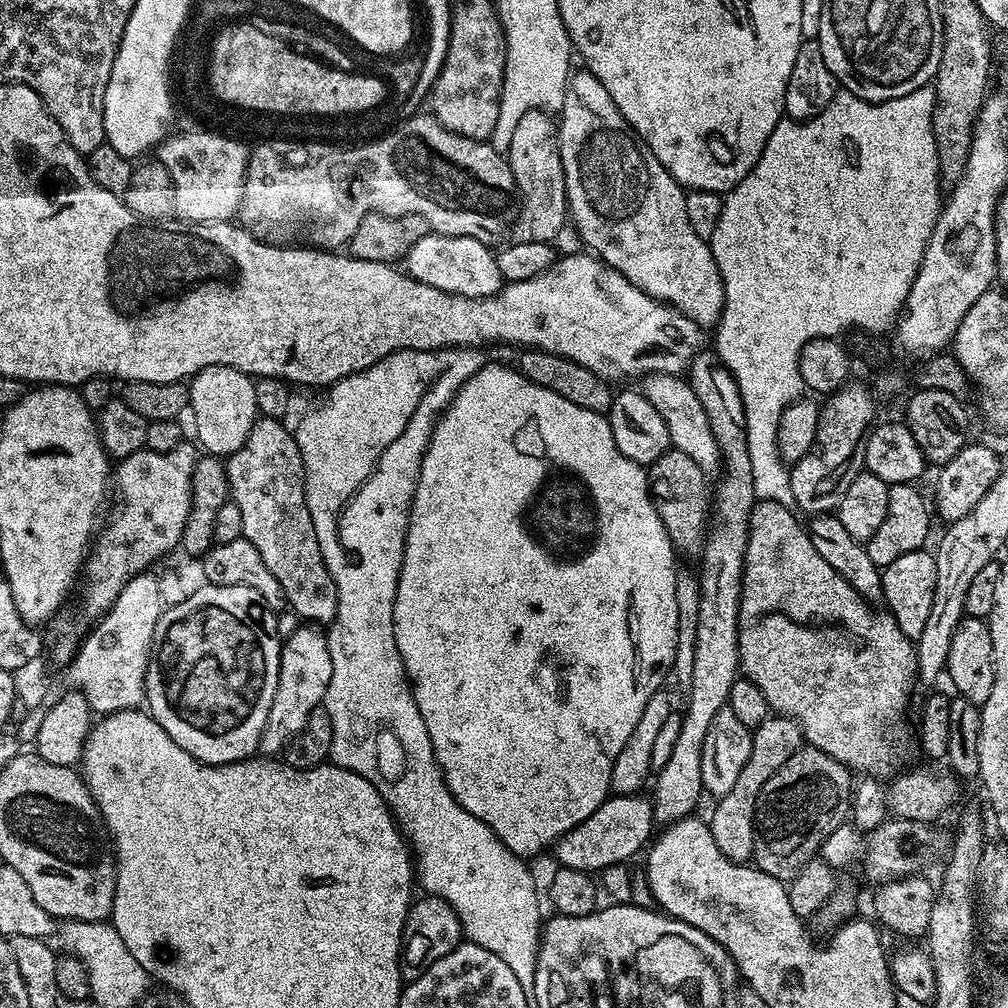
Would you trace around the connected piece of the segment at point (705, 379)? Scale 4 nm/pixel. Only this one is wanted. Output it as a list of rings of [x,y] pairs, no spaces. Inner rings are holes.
[[[704,350],[692,359],[692,367],[686,373],[698,402],[706,410],[706,418],[714,438],[720,447],[723,472],[720,485],[714,488],[714,523],[704,537],[702,555],[699,557],[700,597],[698,598],[698,634],[695,647],[693,680],[688,693],[688,717],[680,721],[678,738],[670,753],[670,762],[655,773],[656,789],[650,792],[652,818],[657,825],[667,826],[683,820],[697,810],[696,803],[705,795],[702,782],[702,746],[706,742],[706,730],[714,722],[714,714],[722,710],[730,698],[730,690],[741,675],[740,647],[738,646],[738,614],[740,591],[744,581],[744,551],[748,545],[748,520],[752,508],[758,503],[754,494],[754,474],[750,470],[750,450],[746,442],[746,418],[740,391],[730,370],[715,351]],[[692,752],[692,772],[680,759]]]

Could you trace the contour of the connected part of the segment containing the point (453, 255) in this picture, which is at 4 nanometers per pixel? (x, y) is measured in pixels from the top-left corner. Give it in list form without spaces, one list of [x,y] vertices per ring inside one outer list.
[[[430,234],[422,238],[422,242],[416,242],[407,254],[406,271],[414,279],[426,282],[426,286],[475,300],[492,296],[502,287],[502,277],[493,249],[469,236]]]

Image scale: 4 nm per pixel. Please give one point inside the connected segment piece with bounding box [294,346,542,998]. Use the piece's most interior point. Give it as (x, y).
(362, 448)

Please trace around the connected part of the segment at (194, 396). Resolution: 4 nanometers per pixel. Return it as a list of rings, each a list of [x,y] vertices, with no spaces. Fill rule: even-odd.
[[[228,366],[204,367],[203,370],[191,377],[188,384],[190,416],[192,412],[194,428],[198,440],[204,448],[201,446],[201,449],[207,455],[227,458],[236,453],[245,444],[245,440],[249,437],[250,430],[253,428],[259,415],[254,384],[255,381],[247,373]]]

